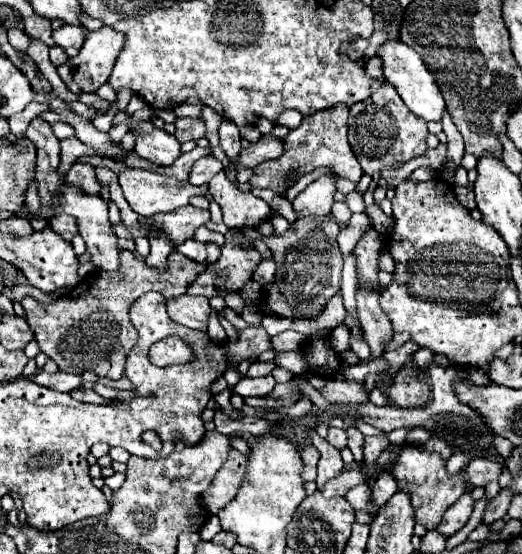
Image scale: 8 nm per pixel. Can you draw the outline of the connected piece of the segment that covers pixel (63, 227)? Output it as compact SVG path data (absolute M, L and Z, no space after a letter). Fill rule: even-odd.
M64 213L56 215L54 219L50 219L50 227L52 227L58 235L62 235L66 241L70 241L70 239L78 233L78 223L76 223L76 219L72 219L72 215L64 215Z

